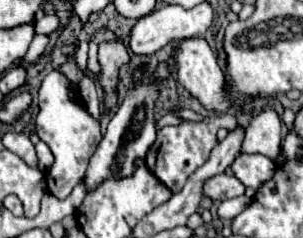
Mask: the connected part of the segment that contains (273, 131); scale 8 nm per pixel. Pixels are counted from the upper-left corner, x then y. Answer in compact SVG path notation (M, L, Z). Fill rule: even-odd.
M263 109L255 115L247 129L241 145L241 153L261 153L275 159L279 155L281 143L281 121L275 109Z

